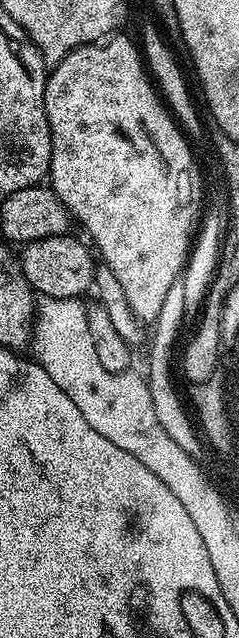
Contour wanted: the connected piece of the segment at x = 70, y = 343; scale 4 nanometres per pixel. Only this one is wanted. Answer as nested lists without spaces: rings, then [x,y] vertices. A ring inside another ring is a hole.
[[[46,298],[36,307],[32,357],[47,372],[47,376],[55,380],[55,384],[71,396],[75,408],[83,412],[83,420],[87,420],[99,436],[111,440],[111,444],[123,448],[123,452],[131,452],[139,464],[155,472],[155,476],[159,476],[159,480],[175,492],[179,504],[183,504],[184,510],[191,515],[191,524],[201,528],[201,514],[205,510],[221,510],[219,498],[209,490],[209,486],[205,486],[196,467],[189,462],[187,452],[183,452],[183,448],[179,448],[179,444],[175,444],[175,440],[159,428],[148,381],[129,382],[128,373],[112,374],[99,364],[95,340],[91,340],[91,328],[87,324],[89,312],[86,303],[83,303],[81,298]]]

